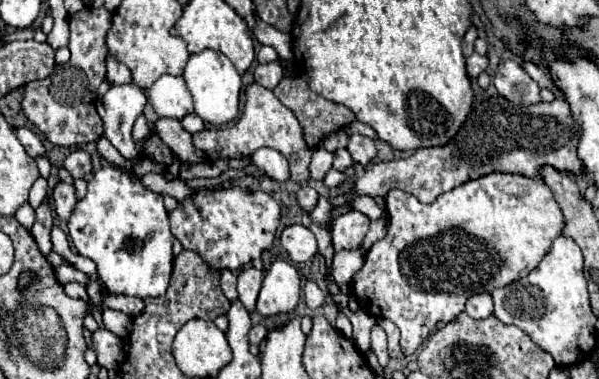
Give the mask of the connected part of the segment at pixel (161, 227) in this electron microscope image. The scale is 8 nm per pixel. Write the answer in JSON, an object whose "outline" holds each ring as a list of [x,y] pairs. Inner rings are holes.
{"outline":[[[119,167],[99,169],[87,187],[87,195],[77,201],[67,227],[71,229],[71,241],[75,249],[97,263],[99,277],[109,293],[125,293],[135,297],[161,297],[169,287],[169,277],[173,269],[173,235],[169,231],[167,211],[163,207],[163,197],[145,189],[141,181],[133,181],[129,171]]]}

